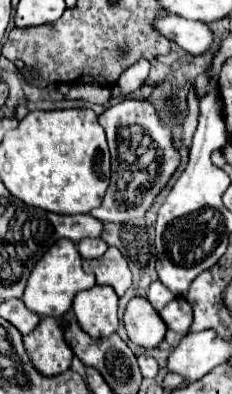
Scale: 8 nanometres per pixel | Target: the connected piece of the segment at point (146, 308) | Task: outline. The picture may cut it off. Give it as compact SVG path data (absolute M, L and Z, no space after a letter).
M146 297L130 299L124 311L124 325L130 341L144 349L158 347L166 335L166 323Z

